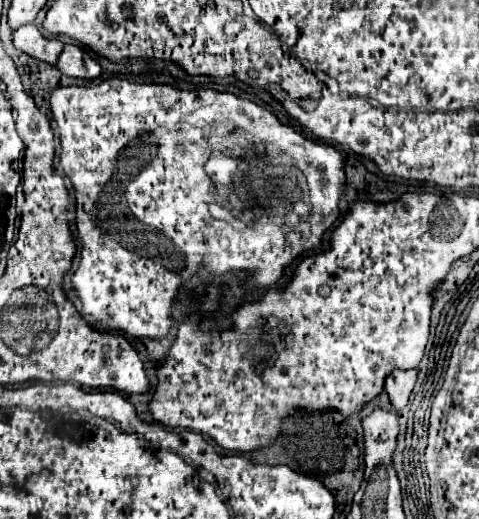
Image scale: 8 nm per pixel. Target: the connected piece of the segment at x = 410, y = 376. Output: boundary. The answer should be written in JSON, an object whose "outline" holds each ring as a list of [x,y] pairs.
{"outline":[[[394,369],[384,383],[384,389],[390,395],[390,401],[396,409],[402,409],[408,403],[408,397],[416,385],[418,369]]]}

